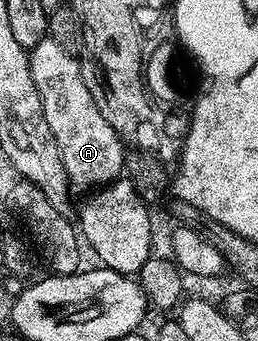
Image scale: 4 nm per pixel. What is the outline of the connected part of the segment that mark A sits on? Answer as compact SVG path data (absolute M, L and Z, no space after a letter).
M47 36L33 47L29 55L29 67L43 106L47 128L51 128L51 136L55 136L70 187L101 188L121 178L127 166L126 147L121 135L111 128L111 124L107 124L107 120L103 120L103 112L95 108L91 92L87 92L87 84L83 84L80 61Z

